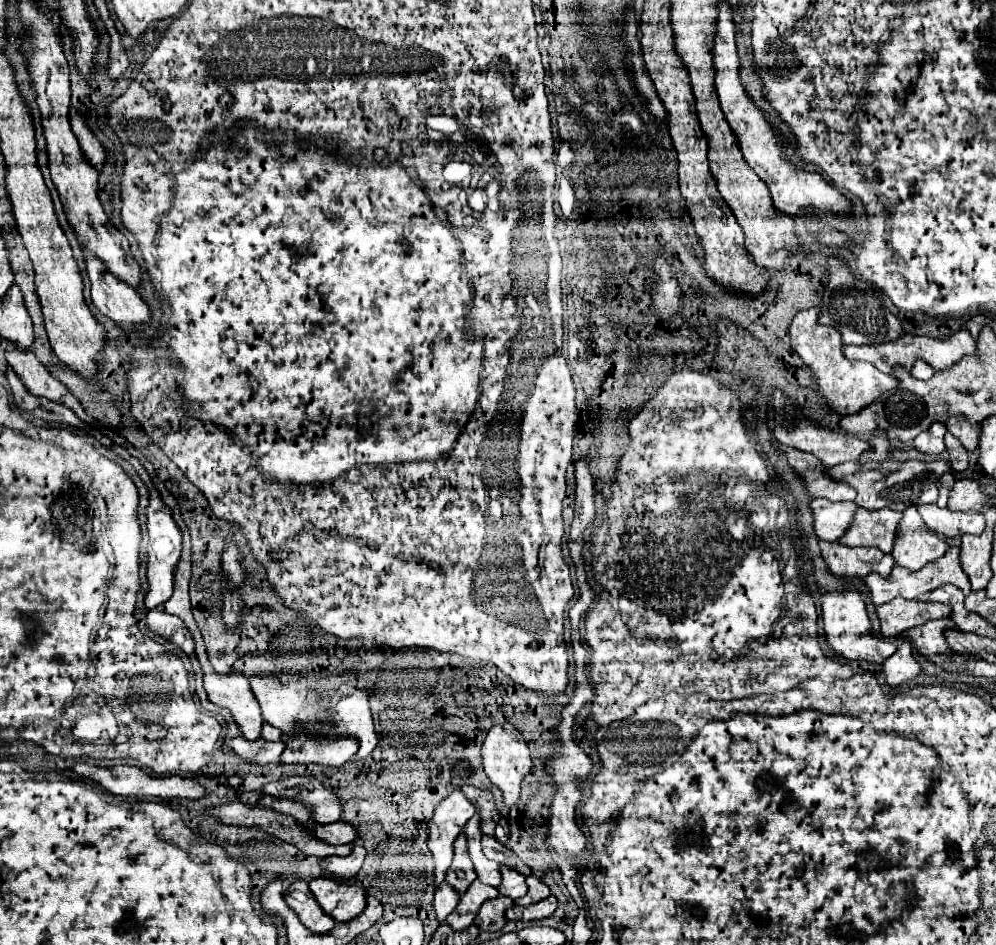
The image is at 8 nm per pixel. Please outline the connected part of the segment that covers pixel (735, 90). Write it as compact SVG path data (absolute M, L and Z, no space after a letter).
M720 2L718 6L718 32L716 32L716 44L714 44L714 68L716 68L716 92L718 92L718 100L722 106L722 112L730 124L730 128L734 130L744 160L748 162L748 166L768 184L770 194L774 198L774 206L790 216L794 216L796 208L800 206L816 206L816 208L826 208L826 210L834 210L840 214L850 210L850 202L834 188L830 186L820 174L814 172L802 172L796 170L786 158L782 158L782 138L774 134L774 130L770 128L770 124L766 122L762 110L748 98L746 90L740 84L740 76L738 76L738 54L736 54L736 42L734 42L734 20L732 20L732 10L728 10L726 2Z

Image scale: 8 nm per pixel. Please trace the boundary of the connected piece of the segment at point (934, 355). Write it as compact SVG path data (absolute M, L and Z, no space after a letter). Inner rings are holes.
M958 330L954 332L954 336L946 342L928 338L928 336L914 336L914 334L902 334L902 338L896 338L894 342L886 342L886 344L872 344L872 346L844 346L844 354L848 358L858 358L858 360L866 360L872 362L880 372L892 374L894 376L894 366L902 364L906 370L912 368L916 358L926 360L936 372L940 370L948 370L950 366L954 366L960 356L964 354L976 354L976 342L972 340L972 336L966 330Z

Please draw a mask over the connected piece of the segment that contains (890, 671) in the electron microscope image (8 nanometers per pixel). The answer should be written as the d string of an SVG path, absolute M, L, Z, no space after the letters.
M902 640L898 650L884 662L884 674L890 688L906 684L910 678L916 678L920 670L922 668L914 656L914 646L910 640Z

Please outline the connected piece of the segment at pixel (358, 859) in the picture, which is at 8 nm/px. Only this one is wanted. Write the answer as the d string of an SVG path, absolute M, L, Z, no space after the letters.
M356 844L350 856L344 856L344 858L342 856L326 856L326 858L322 858L322 866L330 878L350 880L362 868L364 856L366 856L366 850L360 844Z

